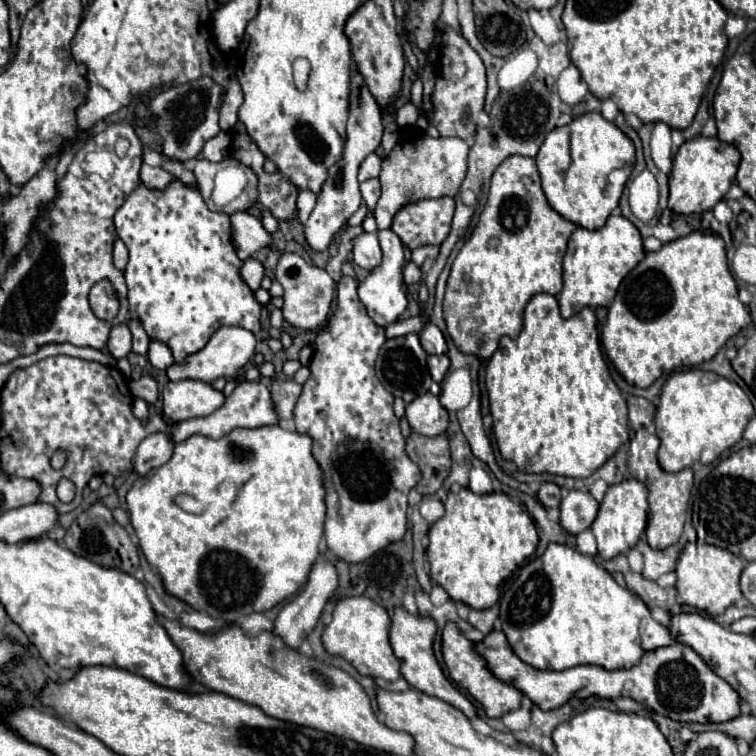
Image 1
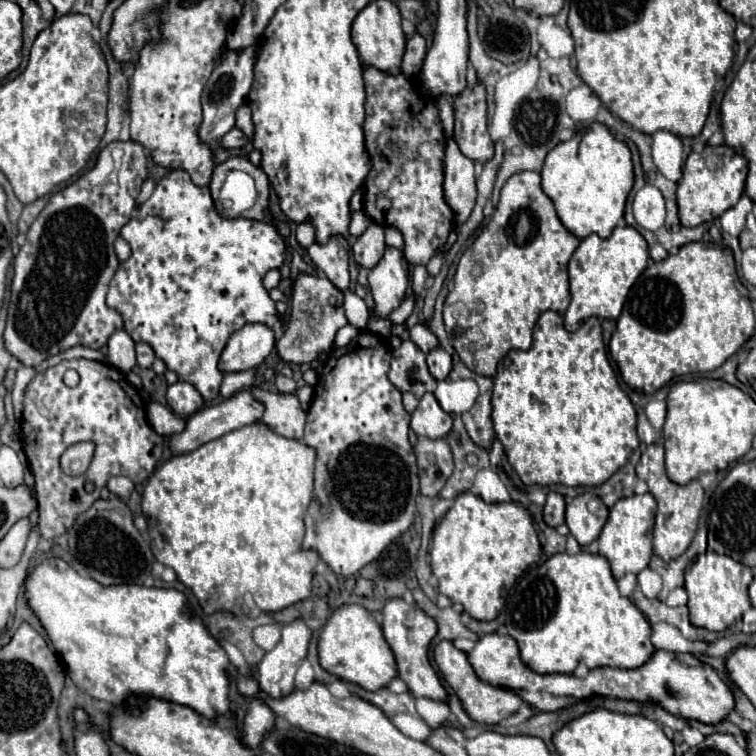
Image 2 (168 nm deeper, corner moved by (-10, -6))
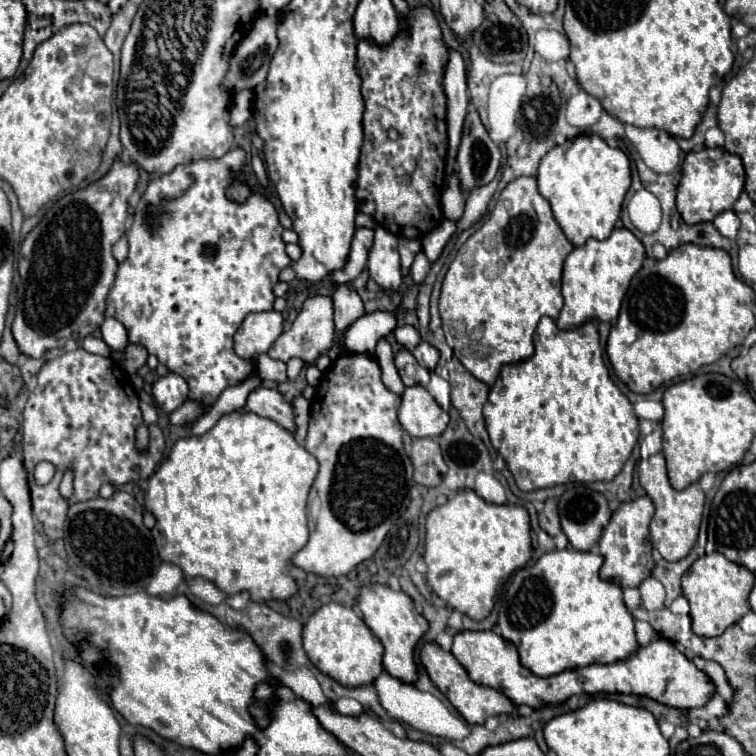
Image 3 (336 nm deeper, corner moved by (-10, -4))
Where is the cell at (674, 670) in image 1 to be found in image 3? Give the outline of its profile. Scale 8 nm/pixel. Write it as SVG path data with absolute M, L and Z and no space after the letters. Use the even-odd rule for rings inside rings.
M460 631L454 635L452 655L462 663L474 683L502 691L514 705L530 705L534 709L564 703L573 695L596 693L644 695L668 707L698 709L704 707L716 693L712 679L666 639L640 647L626 661L610 665L594 663L552 677L538 677L530 673L530 669L522 667L516 645L494 631Z

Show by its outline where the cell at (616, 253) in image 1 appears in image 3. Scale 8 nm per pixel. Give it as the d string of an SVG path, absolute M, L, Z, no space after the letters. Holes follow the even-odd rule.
M614 229L612 235L604 241L588 239L584 245L574 247L564 263L564 307L560 317L556 319L556 325L560 329L574 329L586 321L616 321L626 289L634 273L642 267L644 257L644 245L628 229Z

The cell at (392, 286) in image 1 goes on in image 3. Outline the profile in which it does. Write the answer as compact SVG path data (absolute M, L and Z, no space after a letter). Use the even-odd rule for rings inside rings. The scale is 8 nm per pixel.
M376 227L374 247L370 249L368 257L368 271L370 279L378 283L384 291L396 291L402 285L400 273L400 255L398 255L398 237L388 229Z

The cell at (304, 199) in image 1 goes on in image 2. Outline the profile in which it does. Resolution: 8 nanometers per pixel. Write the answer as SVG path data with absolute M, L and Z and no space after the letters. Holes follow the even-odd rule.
M300 223L296 229L296 241L304 249L310 247L310 243L314 243L314 227L310 223Z

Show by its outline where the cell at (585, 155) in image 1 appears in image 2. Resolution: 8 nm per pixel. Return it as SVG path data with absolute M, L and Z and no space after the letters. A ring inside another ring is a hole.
M592 123L578 139L556 145L544 159L540 171L542 191L552 199L562 225L578 239L592 233L606 239L624 215L624 205L634 183L630 149L616 141L606 125Z

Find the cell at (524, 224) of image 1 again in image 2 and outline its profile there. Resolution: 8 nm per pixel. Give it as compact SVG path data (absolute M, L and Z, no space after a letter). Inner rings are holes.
M522 171L506 181L490 225L486 225L472 247L462 253L454 275L454 287L444 301L446 333L452 347L470 371L474 371L476 375L494 377L498 361L508 351L526 351L532 347L532 331L544 311L564 313L568 309L570 291L566 267L578 243L578 237L574 237L562 225L552 201L544 195L540 187L540 173Z

